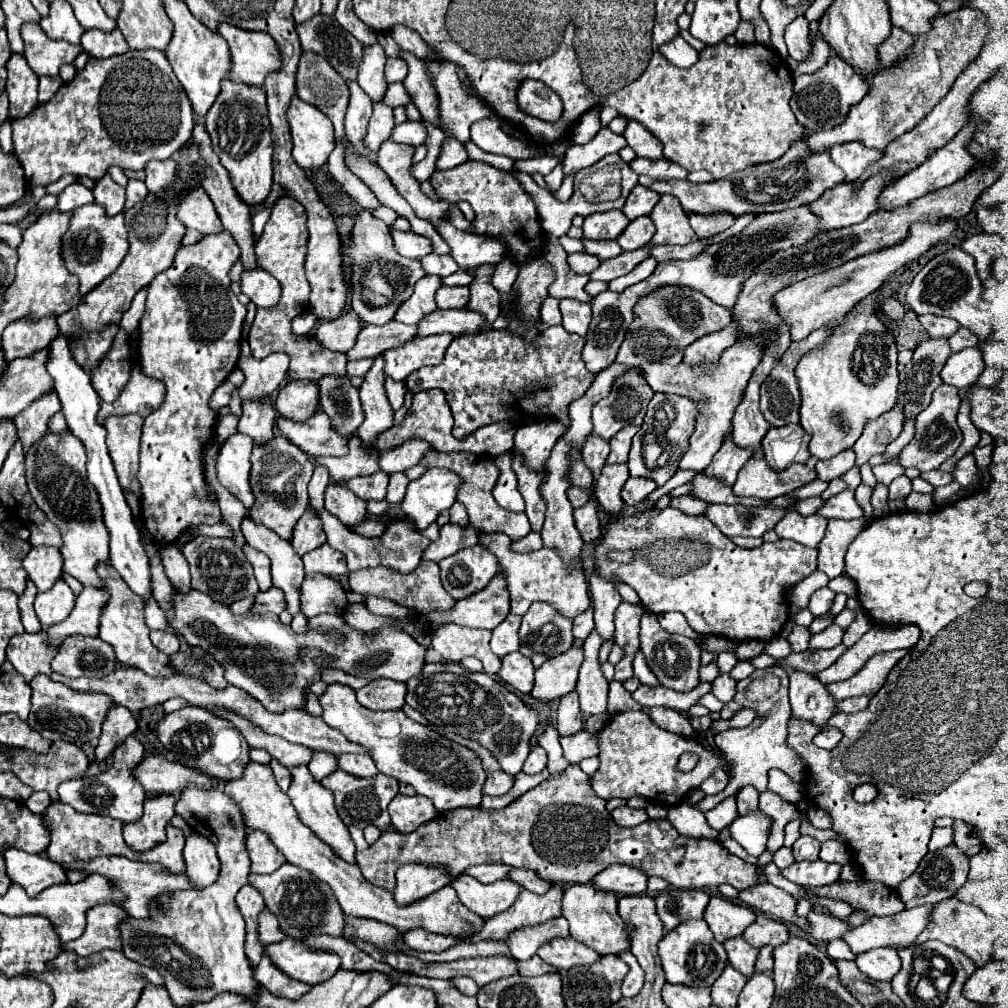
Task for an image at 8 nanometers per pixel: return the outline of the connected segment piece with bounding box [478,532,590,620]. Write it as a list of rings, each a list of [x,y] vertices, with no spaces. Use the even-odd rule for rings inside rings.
[[[502,532],[496,534],[480,534],[478,544],[488,548],[488,552],[492,552],[498,560],[500,572],[506,578],[506,586],[510,592],[510,612],[512,614],[526,614],[530,604],[540,600],[540,602],[548,602],[550,606],[554,606],[560,614],[564,614],[566,618],[574,620],[576,614],[582,614],[584,610],[588,610],[590,606],[590,594],[588,594],[588,584],[584,578],[584,570],[576,568],[566,568],[560,558],[556,556],[554,550],[550,548],[540,548],[538,552],[530,552],[530,554],[518,554],[510,548],[510,538]]]

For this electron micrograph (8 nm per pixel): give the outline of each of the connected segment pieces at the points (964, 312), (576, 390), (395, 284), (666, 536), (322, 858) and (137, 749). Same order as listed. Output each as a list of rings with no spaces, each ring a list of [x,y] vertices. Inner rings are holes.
[[[952,248],[934,260],[930,260],[912,280],[908,288],[906,302],[916,310],[916,314],[934,314],[954,318],[960,326],[972,330],[980,342],[984,342],[992,334],[992,322],[984,322],[986,302],[982,300],[982,282],[974,268],[974,258],[960,248]]]
[[[550,326],[540,332],[540,336],[534,342],[526,342],[524,338],[518,338],[518,334],[512,334],[512,330],[486,330],[474,336],[458,336],[448,346],[444,360],[438,366],[420,368],[416,370],[408,380],[406,386],[410,392],[440,388],[446,394],[446,400],[450,404],[454,426],[452,436],[456,440],[464,440],[466,434],[476,432],[480,426],[488,426],[494,422],[512,422],[516,428],[524,426],[528,422],[536,422],[542,418],[554,418],[568,426],[568,406],[576,398],[584,396],[584,392],[590,388],[594,374],[590,374],[584,368],[582,362],[582,346],[584,338],[578,334],[566,332],[562,326]]]
[[[362,210],[356,218],[352,244],[346,248],[348,256],[352,256],[352,308],[366,324],[382,326],[394,318],[394,312],[412,296],[412,290],[420,278],[424,278],[424,270],[420,260],[410,260],[396,254],[392,246],[390,230],[382,220],[376,220],[370,210]]]
[[[572,448],[570,450],[570,468],[568,468],[568,482],[572,486],[580,486],[582,490],[588,490],[590,502],[596,506],[598,518],[606,524],[606,532],[600,538],[596,550],[594,550],[594,566],[596,572],[608,580],[608,582],[624,582],[632,586],[640,600],[642,606],[652,612],[652,614],[662,614],[662,612],[682,612],[688,620],[688,624],[696,632],[710,632],[714,636],[722,636],[728,640],[772,640],[774,636],[780,634],[782,626],[788,622],[790,616],[790,606],[786,602],[786,592],[806,576],[810,576],[816,570],[816,548],[806,548],[794,540],[776,540],[772,544],[762,544],[758,548],[746,550],[736,546],[730,538],[724,538],[712,522],[708,522],[706,516],[690,516],[674,506],[666,506],[664,510],[656,506],[646,506],[644,510],[632,514],[632,516],[610,516],[606,514],[592,490],[592,472],[584,466],[580,450]],[[612,550],[630,550],[636,552],[632,562],[612,562],[608,554]]]
[[[250,760],[242,778],[228,780],[224,784],[224,794],[234,798],[234,802],[240,806],[248,826],[252,826],[254,830],[262,830],[272,838],[272,842],[278,846],[278,850],[286,856],[286,860],[290,864],[296,864],[298,868],[312,872],[322,882],[328,882],[332,886],[344,914],[372,918],[372,920],[396,926],[396,930],[400,930],[402,934],[412,928],[424,928],[434,934],[470,936],[470,934],[476,934],[484,926],[484,920],[478,914],[474,914],[472,910],[468,910],[458,900],[452,886],[444,886],[438,892],[430,894],[428,898],[422,898],[420,902],[412,902],[408,906],[398,906],[396,900],[392,898],[392,892],[370,884],[362,876],[358,864],[348,864],[342,858],[336,858],[336,854],[332,854],[332,848],[328,844],[320,842],[320,838],[316,838],[316,834],[312,834],[312,830],[308,830],[308,826],[304,826],[300,822],[288,794],[284,794],[278,788],[270,766]]]
[[[128,736],[112,755],[112,764],[106,768],[106,772],[90,774],[90,776],[80,778],[80,780],[62,782],[60,788],[58,788],[60,802],[70,804],[74,810],[80,810],[80,812],[92,812],[92,814],[122,820],[124,824],[140,820],[142,818],[142,804],[146,800],[146,792],[140,786],[140,782],[136,782],[136,778],[132,776],[132,770],[134,770],[136,764],[141,762],[144,752],[144,746],[136,737]]]

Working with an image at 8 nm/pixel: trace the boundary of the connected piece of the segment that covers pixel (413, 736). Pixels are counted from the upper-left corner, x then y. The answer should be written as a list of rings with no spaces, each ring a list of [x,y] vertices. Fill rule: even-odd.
[[[330,684],[324,696],[320,696],[320,704],[324,708],[322,718],[328,726],[342,732],[350,742],[364,746],[382,774],[410,784],[416,794],[430,798],[438,812],[480,804],[486,774],[474,750],[410,720],[402,710],[368,710],[356,702],[354,690],[342,684]]]

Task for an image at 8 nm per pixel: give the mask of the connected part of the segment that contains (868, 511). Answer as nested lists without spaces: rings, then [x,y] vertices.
[[[861,483],[855,490],[855,498],[864,510],[865,516],[868,518],[873,518],[872,505],[870,504],[871,494],[872,489],[863,483]]]

